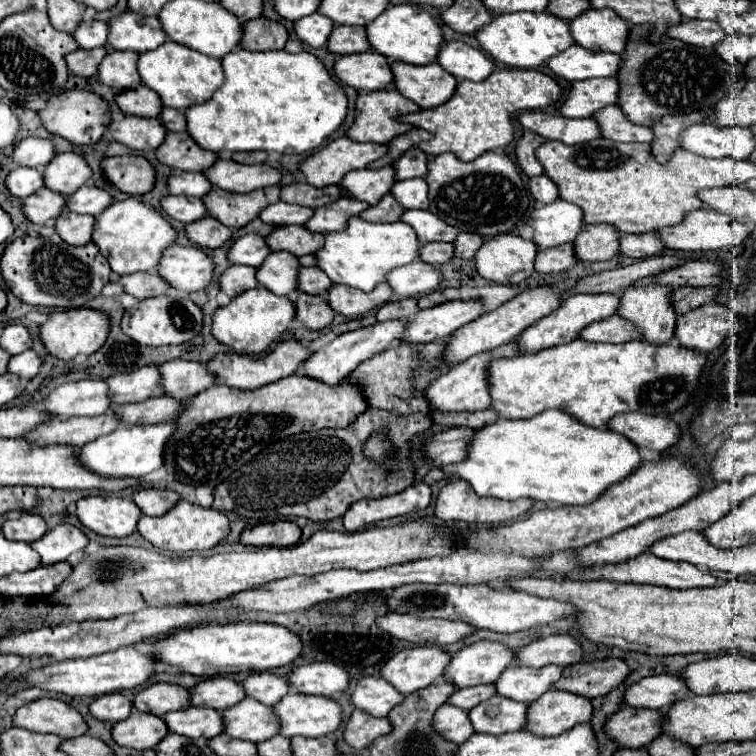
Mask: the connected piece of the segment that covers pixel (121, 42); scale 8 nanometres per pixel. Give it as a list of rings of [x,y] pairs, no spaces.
[[[127,11],[113,17],[109,23],[111,33],[107,41],[119,51],[153,51],[167,41],[167,33],[163,31],[157,17],[143,17],[139,13]]]

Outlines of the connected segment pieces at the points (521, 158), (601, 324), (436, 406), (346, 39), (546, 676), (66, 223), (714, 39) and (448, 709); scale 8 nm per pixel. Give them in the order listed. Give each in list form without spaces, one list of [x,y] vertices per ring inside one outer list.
[[[525,131],[525,135],[521,137],[519,145],[517,145],[517,161],[521,165],[521,169],[533,177],[533,175],[541,175],[543,169],[541,169],[541,163],[537,161],[535,157],[535,149],[543,143],[543,137],[539,137],[537,133],[533,131]]]
[[[611,315],[603,321],[595,321],[587,325],[583,333],[579,333],[579,339],[587,343],[625,343],[625,341],[633,341],[635,337],[639,337],[635,333],[635,327],[619,319],[617,315]]]
[[[507,343],[491,353],[481,353],[479,357],[469,357],[467,361],[453,365],[449,369],[445,369],[437,379],[433,379],[429,383],[429,387],[425,389],[425,401],[431,409],[431,413],[461,413],[461,411],[479,411],[479,409],[489,409],[491,407],[491,397],[489,397],[489,389],[487,389],[487,365],[491,359],[499,359],[499,357],[515,357],[519,355],[519,349],[515,343]]]
[[[335,25],[329,43],[329,51],[335,55],[351,55],[367,51],[371,45],[367,41],[365,27],[351,27],[351,25]]]
[[[513,665],[499,677],[497,693],[503,697],[511,697],[515,701],[533,703],[545,691],[553,689],[561,673],[563,673],[563,667],[557,667],[557,665],[545,665],[541,669],[527,667],[527,665]]]
[[[67,209],[55,219],[55,229],[57,229],[59,237],[63,237],[63,241],[67,241],[69,245],[89,243],[93,225],[95,225],[95,217],[71,213]]]
[[[693,19],[693,21],[683,21],[683,23],[675,25],[675,27],[671,27],[671,29],[669,29],[669,35],[671,35],[671,37],[675,37],[675,39],[685,41],[687,45],[715,47],[719,41],[727,39],[727,35],[731,35],[731,33],[727,33],[725,29],[721,29],[721,27],[719,27],[715,21],[701,21],[701,19]]]
[[[447,703],[437,709],[433,719],[433,729],[453,743],[463,743],[467,741],[467,737],[475,733],[469,721],[469,711],[455,709],[453,705],[447,705]]]

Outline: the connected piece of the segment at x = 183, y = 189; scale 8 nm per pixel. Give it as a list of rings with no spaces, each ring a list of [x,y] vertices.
[[[177,171],[169,177],[169,193],[171,195],[191,195],[203,197],[213,189],[213,185],[203,177],[203,173],[185,173]]]

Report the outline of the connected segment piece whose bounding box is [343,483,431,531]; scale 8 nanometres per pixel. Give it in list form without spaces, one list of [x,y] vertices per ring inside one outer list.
[[[417,483],[407,487],[397,495],[389,495],[383,499],[363,499],[351,505],[345,513],[343,523],[347,531],[359,531],[365,525],[373,525],[383,519],[411,515],[415,511],[423,511],[431,503],[431,489],[425,483]]]

